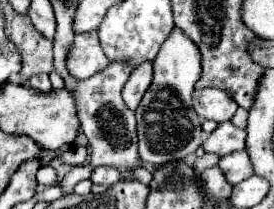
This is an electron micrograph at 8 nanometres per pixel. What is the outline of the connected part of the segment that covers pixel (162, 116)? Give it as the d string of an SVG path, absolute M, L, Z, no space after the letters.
M173 29L173 33L161 45L161 51L153 61L153 69L153 83L135 109L139 153L145 163L165 165L169 161L185 159L203 143L201 121L191 105L193 85L201 75L199 49L195 49L195 45L191 45L191 41L187 41L187 37L179 33L179 29Z

